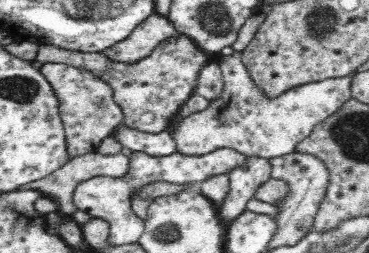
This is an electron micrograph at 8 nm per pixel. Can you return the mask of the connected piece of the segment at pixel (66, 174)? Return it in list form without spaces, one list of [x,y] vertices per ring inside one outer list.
[[[95,151],[78,155],[73,157],[67,165],[63,165],[61,169],[57,169],[55,173],[51,173],[51,175],[43,177],[43,179],[38,179],[37,181],[21,185],[21,187],[17,187],[16,191],[22,190],[23,188],[25,188],[25,190],[27,188],[31,188],[31,190],[39,190],[45,195],[56,199],[56,203],[59,205],[57,217],[71,218],[73,213],[77,213],[77,211],[79,211],[77,205],[73,203],[73,194],[77,184],[98,175],[121,177],[128,170],[129,160],[129,157],[122,152],[115,154],[103,154]]]

